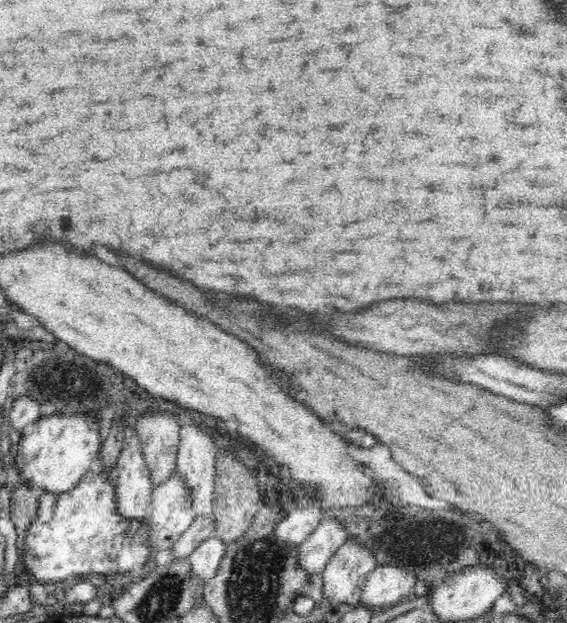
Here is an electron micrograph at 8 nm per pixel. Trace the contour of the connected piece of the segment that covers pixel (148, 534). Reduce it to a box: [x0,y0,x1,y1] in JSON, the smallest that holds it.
[24,466,158,584]

